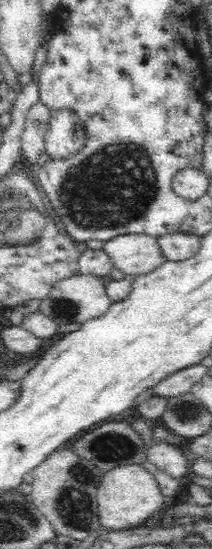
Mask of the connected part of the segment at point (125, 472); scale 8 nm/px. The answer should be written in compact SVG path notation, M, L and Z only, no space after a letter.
M140 464L119 465L104 471L97 494L100 526L113 530L143 526L147 519L164 512L163 497L155 477Z

